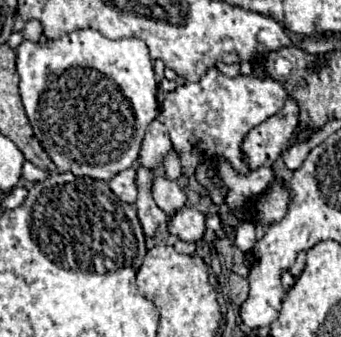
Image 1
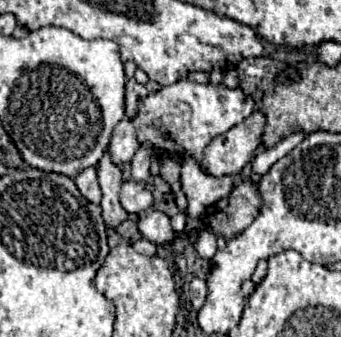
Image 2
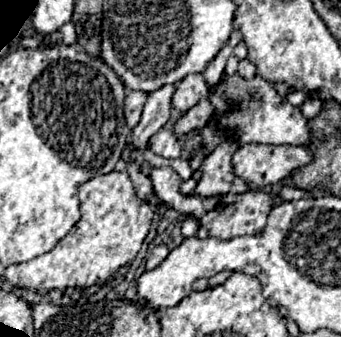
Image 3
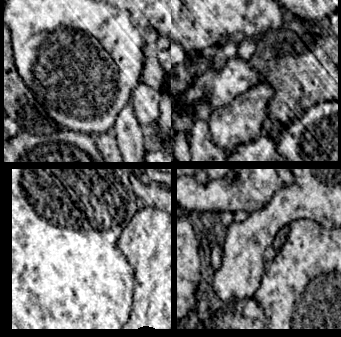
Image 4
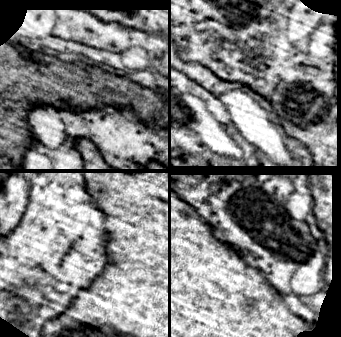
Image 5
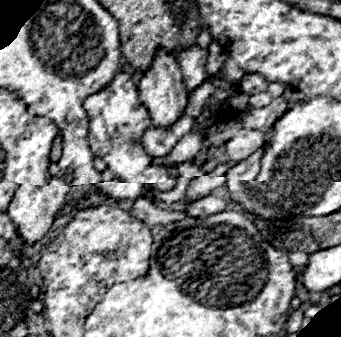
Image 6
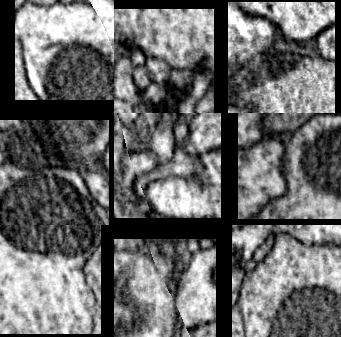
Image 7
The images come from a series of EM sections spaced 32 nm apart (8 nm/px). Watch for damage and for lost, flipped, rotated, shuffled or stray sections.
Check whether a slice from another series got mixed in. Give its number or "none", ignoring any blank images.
5

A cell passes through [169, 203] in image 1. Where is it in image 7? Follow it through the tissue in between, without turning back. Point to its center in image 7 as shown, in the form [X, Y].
[141, 163]

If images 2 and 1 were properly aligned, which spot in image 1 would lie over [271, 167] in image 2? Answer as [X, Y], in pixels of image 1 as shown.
[305, 158]

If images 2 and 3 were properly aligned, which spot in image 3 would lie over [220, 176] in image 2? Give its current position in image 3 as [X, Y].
[244, 178]

